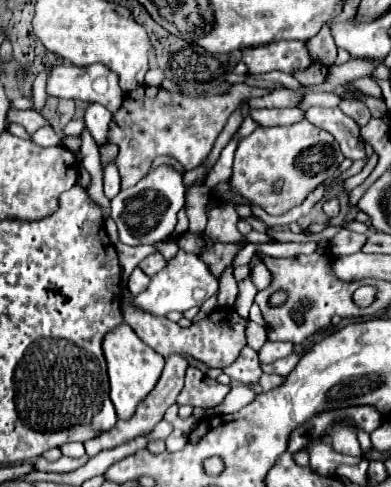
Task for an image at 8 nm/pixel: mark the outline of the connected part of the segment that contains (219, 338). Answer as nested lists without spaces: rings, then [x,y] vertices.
[[[124,299],[122,303],[122,315],[124,323],[128,323],[140,339],[144,339],[146,345],[150,345],[154,351],[158,351],[162,357],[170,357],[174,353],[182,357],[192,357],[196,361],[202,361],[208,367],[228,367],[240,351],[246,347],[246,325],[248,319],[240,317],[232,307],[230,309],[214,309],[206,319],[192,323],[190,327],[180,327],[174,321],[168,321],[166,317],[156,317],[144,309],[140,309],[136,303]]]

